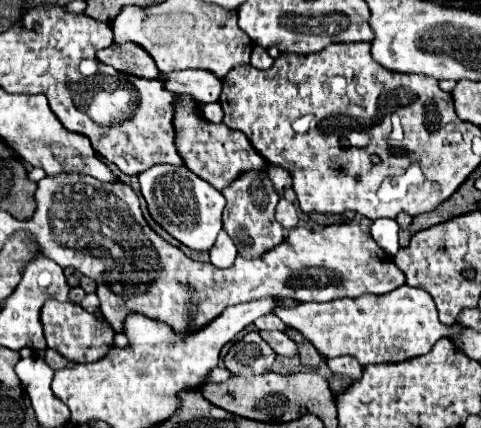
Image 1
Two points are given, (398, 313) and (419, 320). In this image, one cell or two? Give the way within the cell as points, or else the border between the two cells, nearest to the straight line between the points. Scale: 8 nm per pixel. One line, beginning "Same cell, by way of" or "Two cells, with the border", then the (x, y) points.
Same cell, by way of (410, 317)

